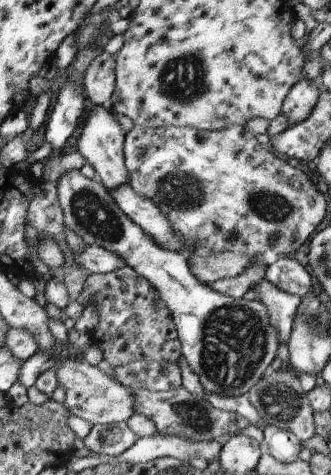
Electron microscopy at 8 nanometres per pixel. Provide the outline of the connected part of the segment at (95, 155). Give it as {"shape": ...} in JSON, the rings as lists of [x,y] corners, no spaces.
{"shape":[[[93,105],[84,115],[82,122],[82,133],[77,140],[78,151],[95,169],[97,179],[111,190],[129,184],[130,174],[126,163],[123,163],[123,129],[111,109]]]}

